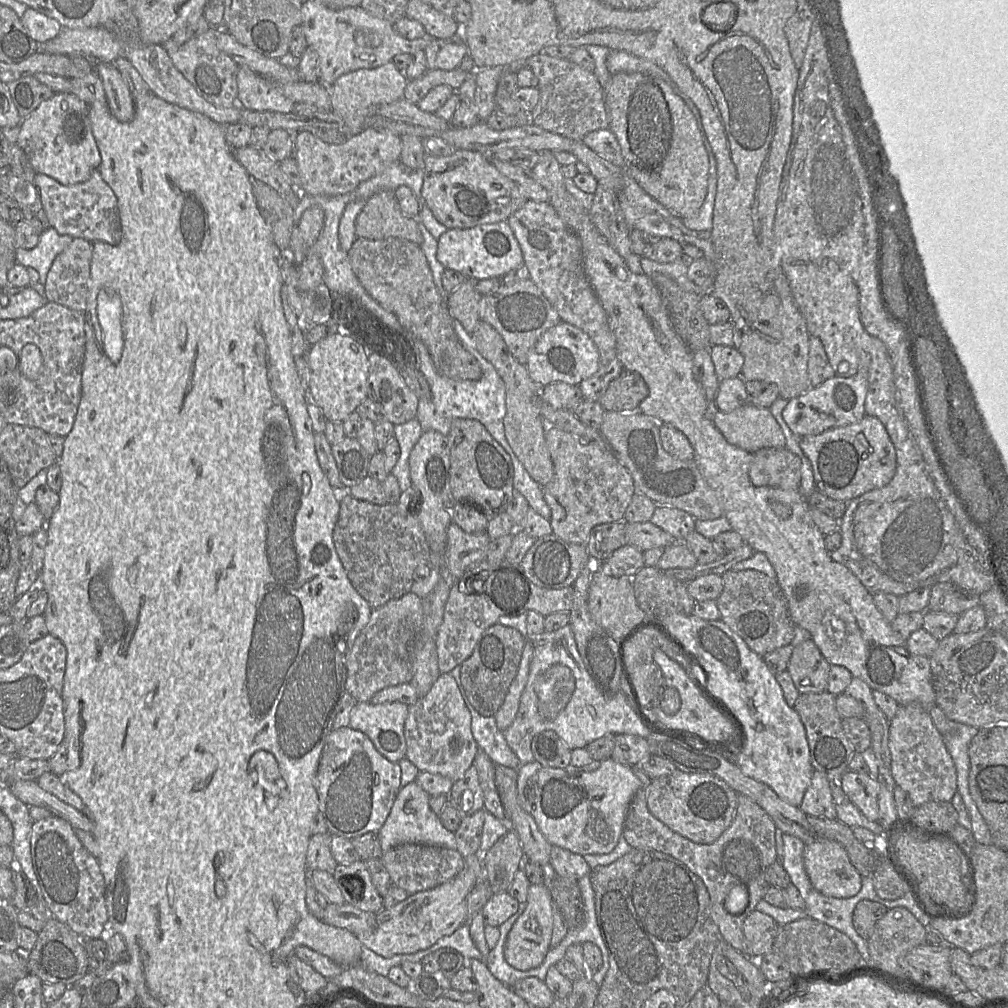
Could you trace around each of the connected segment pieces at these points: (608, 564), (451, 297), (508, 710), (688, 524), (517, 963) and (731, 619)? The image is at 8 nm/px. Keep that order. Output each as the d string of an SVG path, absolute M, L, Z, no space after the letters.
M626 544L600 563L600 569L610 576L631 577L632 579L645 566L643 552L635 546Z
M469 279L447 295L451 317L458 320L470 334L480 320L479 302L481 297L482 295L474 289Z
M526 638L518 672L509 687L504 702L494 715L496 725L500 731L505 731L509 728L516 717L520 699L528 680L533 653L534 647L532 641Z
M657 505L650 521L675 540L685 540L695 530L695 520L692 515L676 507Z
M530 885L524 912L510 929L504 944L504 958L513 968L528 971L539 967L550 948L553 931L554 903L547 885Z
M757 570L734 571L722 574L723 590L716 599L720 620L738 634L759 656L786 646L795 636L795 624L790 618L785 596L775 578Z

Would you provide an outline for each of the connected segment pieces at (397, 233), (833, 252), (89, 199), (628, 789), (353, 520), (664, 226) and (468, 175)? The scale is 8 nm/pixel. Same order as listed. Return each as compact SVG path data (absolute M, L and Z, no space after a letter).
M384 190L369 197L355 222L356 238L403 238L420 245L423 241L416 218L405 216L394 190Z
M816 20L812 23L803 62L798 71L794 99L800 99L802 124L794 150L791 151L791 148L789 148L787 153L773 222L773 236L776 251L778 252L778 262L788 280L795 303L804 317L807 331L810 336L817 337L822 342L829 363L835 371L835 376L849 378L856 375L859 369L864 369L866 365L869 365L865 414L877 418L884 425L895 448L897 462L895 475L886 486L873 489L848 502L847 509L839 520L838 531L841 534L841 545L838 550L831 552L830 556L834 561L847 567L871 594L886 592L895 595L899 599L899 597L911 593L917 588L949 583L972 593L979 599L980 595L989 591L992 587L999 586L991 564L989 543L984 533L971 522L965 513L941 468L923 416L906 328L887 312L881 297L877 275L876 224L869 188L858 158L852 133L843 112L840 94L831 73L824 41Z
M98 169L93 170L86 181L77 184L64 185L45 174L36 174L34 183L50 227L59 234L82 238L91 243L102 241L117 245L121 241L122 230L117 199L112 189L102 179Z
M608 758L592 772L573 772L572 767L550 768L536 761L521 765L517 797L552 846L580 856L611 853L622 836L628 806L642 781L631 766Z
M348 492L340 494L339 502L340 509L337 522L333 530L333 541L335 545L336 552L339 556L339 559L343 565L343 568L347 574L348 579L350 580L352 586L355 590L369 603L372 609L381 607L388 601L396 598L400 598L404 594L411 592L411 586L414 582L413 574L415 568L421 563L429 563L430 549L425 539L424 532L421 528L417 514L412 514L402 508L398 503L386 503L384 505L377 505L367 501L358 500L351 496Z
M626 175L626 185L618 195L620 209L630 229L638 229L650 235L667 237L676 240L682 245L691 244L698 247L704 257L715 265L715 251L711 241L711 231L690 230L681 218L672 214L659 202L647 194L631 177Z
M455 149L448 156L425 156L421 193L434 217L448 229L471 228L481 224L506 221L526 201L518 185L498 171L484 154L463 149Z

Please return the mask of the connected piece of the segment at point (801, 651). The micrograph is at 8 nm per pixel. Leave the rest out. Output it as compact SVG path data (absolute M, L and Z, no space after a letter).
M812 639L792 650L787 672L800 694L827 692L830 664Z

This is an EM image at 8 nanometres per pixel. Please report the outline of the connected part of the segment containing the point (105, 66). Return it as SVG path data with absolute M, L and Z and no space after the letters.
M94 62L94 68L101 78L110 113L121 122L134 117L134 101L128 86L113 63Z

